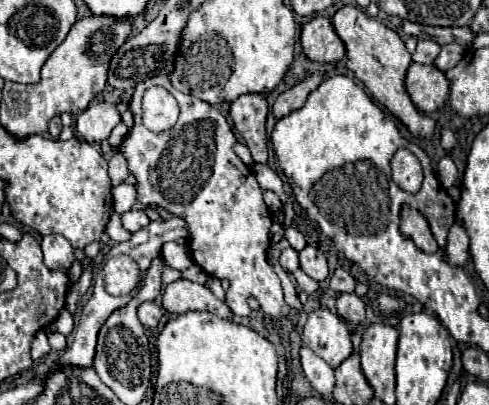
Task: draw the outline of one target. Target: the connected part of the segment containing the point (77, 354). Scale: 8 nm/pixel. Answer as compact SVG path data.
M94 278L94 294L92 294L92 298L86 302L86 306L82 310L80 324L76 328L76 338L74 338L72 346L64 352L64 356L56 364L58 366L66 366L66 364L92 366L98 330L102 328L106 318L114 310L118 310L124 304L128 304L130 298L132 296L120 296L120 298L110 296L104 290L104 284L100 282L100 278Z

